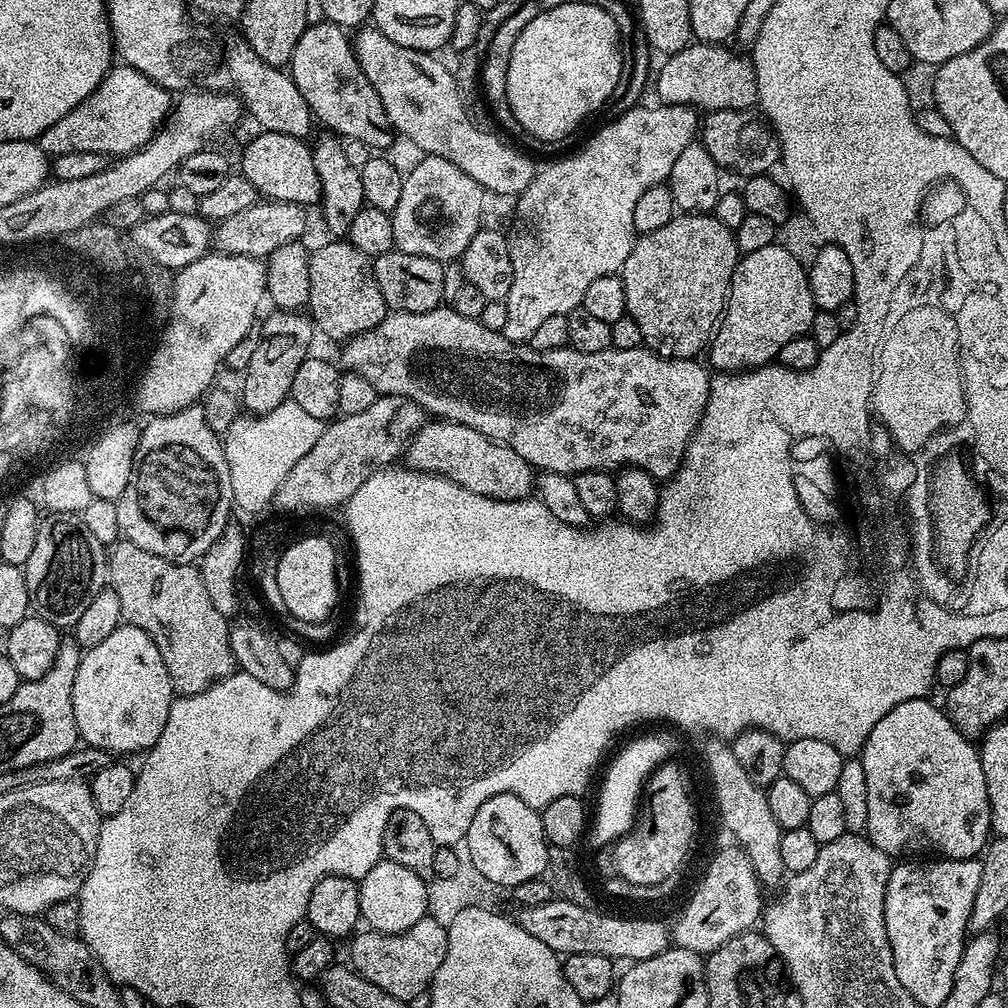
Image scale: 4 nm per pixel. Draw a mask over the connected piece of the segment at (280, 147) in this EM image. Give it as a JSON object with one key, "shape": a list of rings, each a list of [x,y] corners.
{"shape":[[[261,131],[244,148],[238,160],[239,175],[245,176],[261,197],[281,204],[315,205],[320,198],[320,179],[314,170],[312,149],[301,137]]]}

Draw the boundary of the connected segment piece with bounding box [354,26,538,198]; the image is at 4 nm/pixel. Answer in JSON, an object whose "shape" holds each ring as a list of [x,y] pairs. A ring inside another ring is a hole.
{"shape":[[[375,26],[361,27],[355,36],[354,49],[360,68],[366,74],[370,86],[374,86],[388,115],[388,123],[399,135],[401,132],[410,143],[417,144],[422,150],[421,153],[446,158],[446,162],[454,162],[454,166],[458,166],[462,174],[470,174],[470,178],[474,178],[474,182],[478,182],[485,193],[497,192],[500,196],[516,198],[526,190],[526,186],[530,186],[530,182],[536,177],[537,165],[532,165],[531,158],[523,156],[518,149],[503,144],[494,133],[472,125],[472,120],[468,117],[468,108],[460,97],[459,86],[456,85],[457,77],[453,75],[453,69],[449,65],[436,60],[440,58],[431,52],[419,52],[390,42],[390,38],[386,38]]]}

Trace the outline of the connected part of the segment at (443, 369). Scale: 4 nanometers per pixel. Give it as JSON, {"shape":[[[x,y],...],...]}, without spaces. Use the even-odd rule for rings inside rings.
{"shape":[[[441,306],[429,312],[389,311],[381,324],[374,326],[369,332],[351,337],[341,348],[344,349],[340,352],[339,363],[347,371],[364,376],[366,382],[370,382],[370,386],[374,386],[374,390],[379,395],[400,396],[403,400],[413,400],[419,408],[423,408],[425,413],[433,417],[451,420],[452,423],[462,426],[470,426],[486,434],[486,438],[505,444],[507,448],[514,450],[514,454],[518,454],[525,462],[532,465],[533,469],[557,472],[570,477],[575,476],[577,472],[616,470],[621,466],[641,468],[654,478],[673,476],[680,467],[680,459],[684,456],[688,440],[695,432],[696,423],[699,422],[700,415],[704,413],[704,406],[708,401],[710,372],[707,367],[704,369],[702,365],[696,364],[700,362],[695,359],[667,360],[643,346],[634,350],[618,350],[610,347],[606,350],[598,350],[594,354],[586,354],[569,347],[558,350],[534,350],[528,347],[527,343],[507,340],[501,333],[486,330],[486,326],[482,326],[479,320],[466,318],[450,306]]]}

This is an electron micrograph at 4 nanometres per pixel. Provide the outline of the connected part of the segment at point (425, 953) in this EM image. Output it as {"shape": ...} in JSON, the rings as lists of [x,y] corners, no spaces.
{"shape":[[[426,914],[405,932],[360,930],[351,937],[350,943],[350,964],[358,975],[374,982],[374,986],[386,990],[386,994],[411,1002],[420,991],[421,995],[431,985],[438,966],[442,966],[448,953],[448,930],[443,923],[440,925],[432,914]]]}

